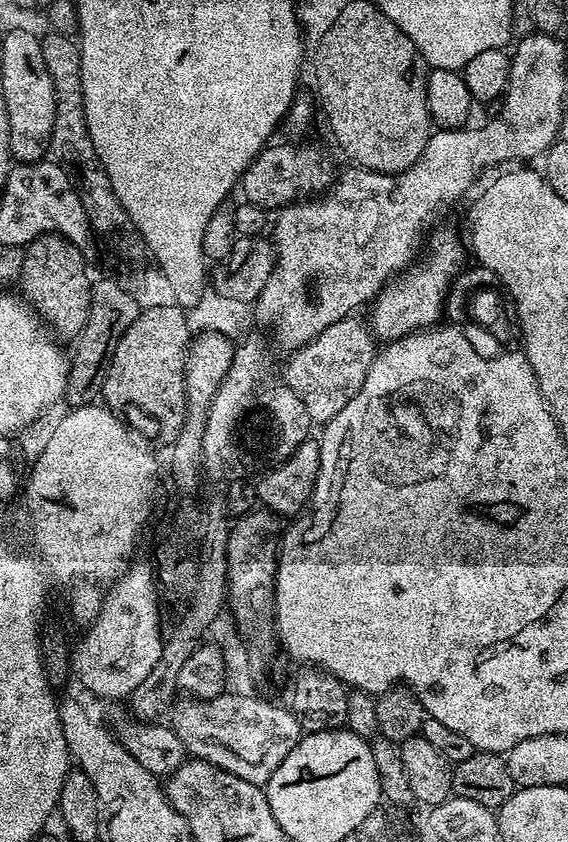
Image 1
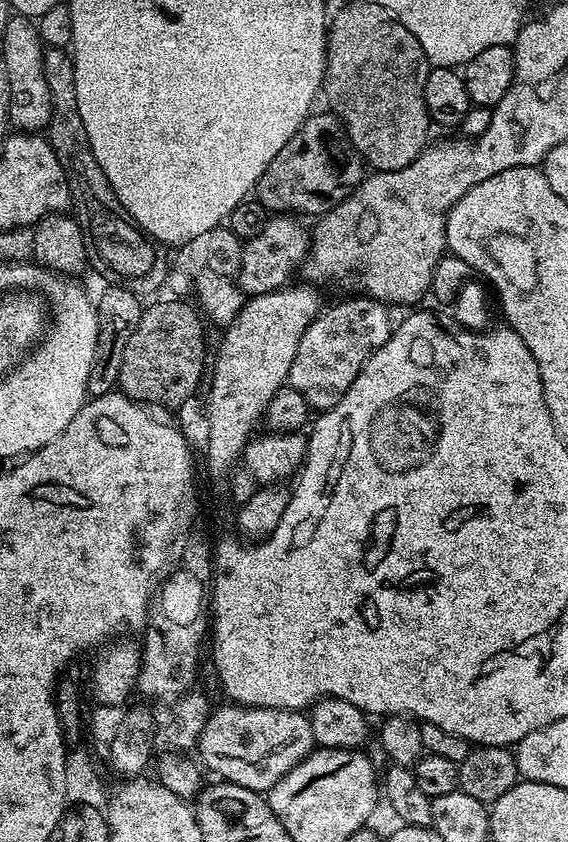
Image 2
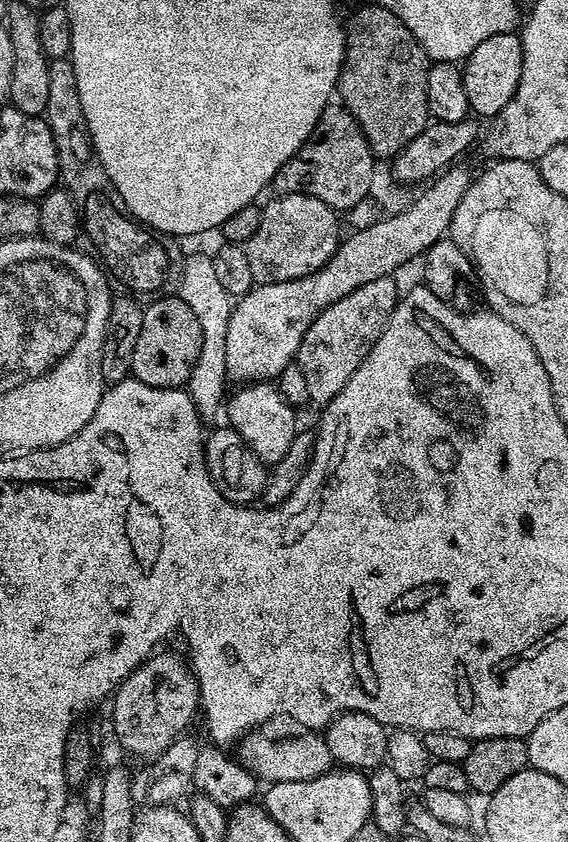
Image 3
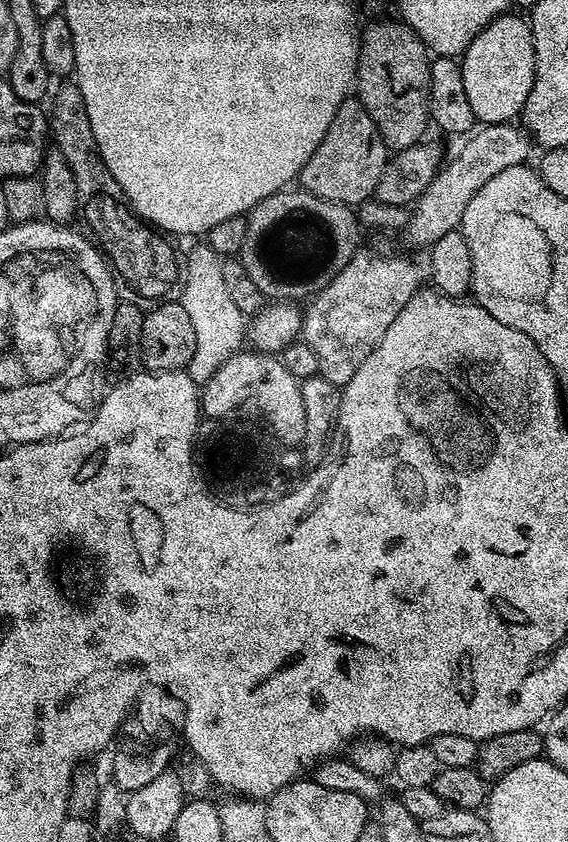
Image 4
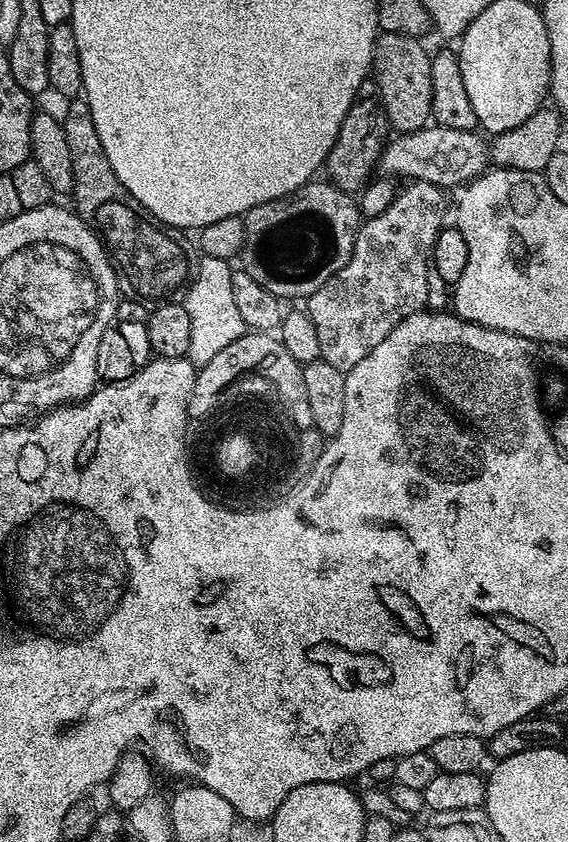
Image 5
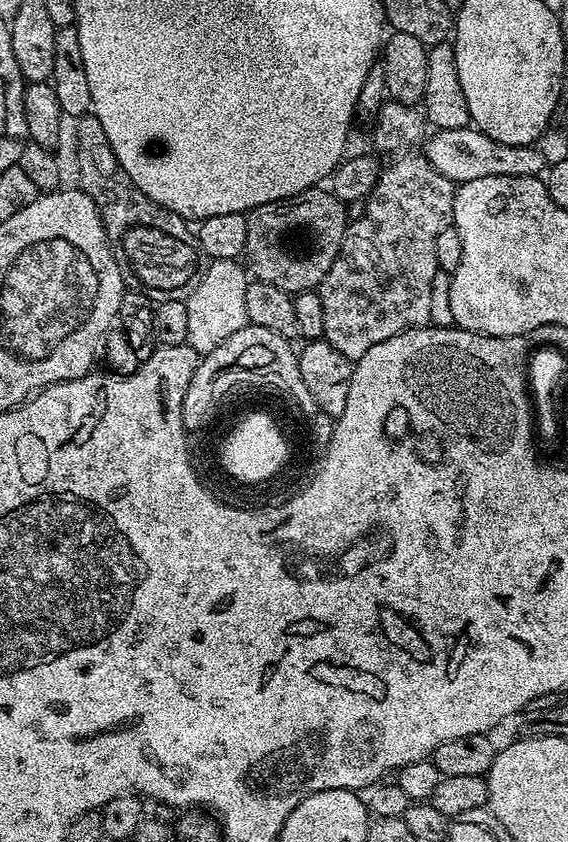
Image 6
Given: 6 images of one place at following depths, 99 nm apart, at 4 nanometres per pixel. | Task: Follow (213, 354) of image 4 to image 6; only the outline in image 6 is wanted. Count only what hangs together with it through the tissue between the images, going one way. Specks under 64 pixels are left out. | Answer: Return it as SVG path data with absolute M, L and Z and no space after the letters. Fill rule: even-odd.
M214 260L200 274L198 286L184 301L186 306L186 334L188 345L198 354L222 346L230 334L238 334L249 324L246 314L246 290L249 273L240 260ZM245 272L245 273L244 273Z

